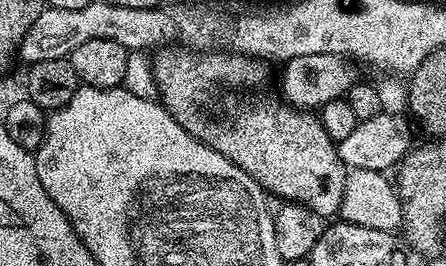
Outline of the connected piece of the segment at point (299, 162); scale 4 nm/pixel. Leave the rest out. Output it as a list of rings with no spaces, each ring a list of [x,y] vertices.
[[[180,46],[161,47],[153,56],[156,57],[152,60],[152,76],[160,91],[159,99],[164,109],[176,119],[178,126],[182,126],[182,130],[198,138],[198,142],[218,150],[218,154],[230,158],[234,166],[246,170],[246,174],[250,174],[250,178],[254,178],[254,182],[258,182],[265,193],[273,197],[281,196],[279,199],[284,202],[304,204],[314,210],[314,214],[325,218],[335,217],[339,213],[349,169],[340,160],[337,145],[322,131],[319,115],[293,108],[287,102],[275,104],[272,100],[256,100],[253,104],[240,104],[237,108],[232,100],[224,104],[224,88],[252,88],[267,78],[265,61],[229,54],[224,50],[215,54],[201,54]]]

